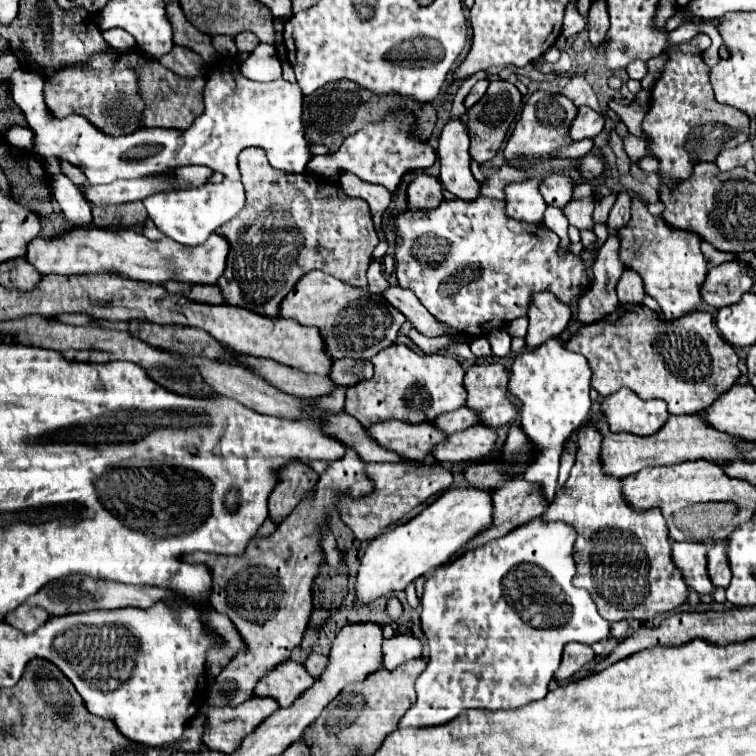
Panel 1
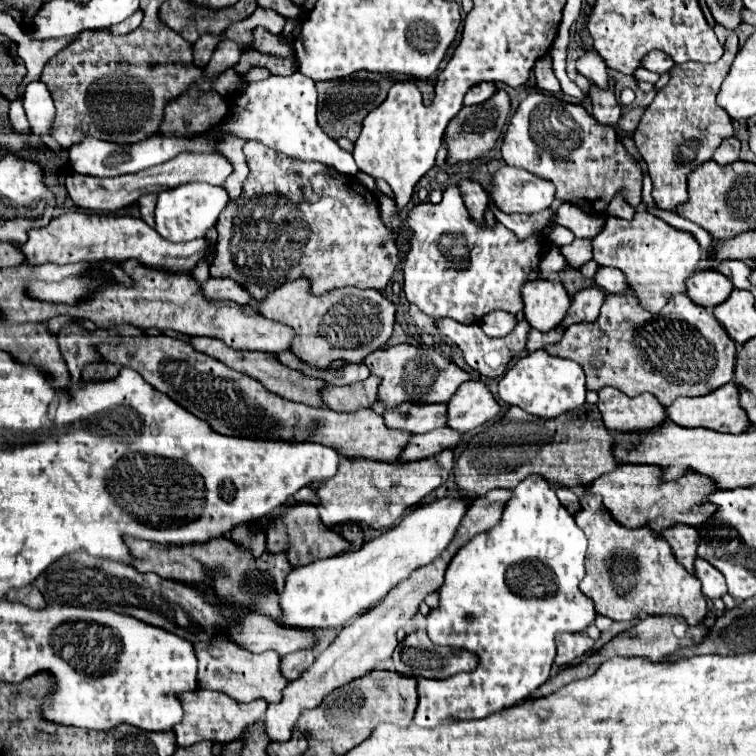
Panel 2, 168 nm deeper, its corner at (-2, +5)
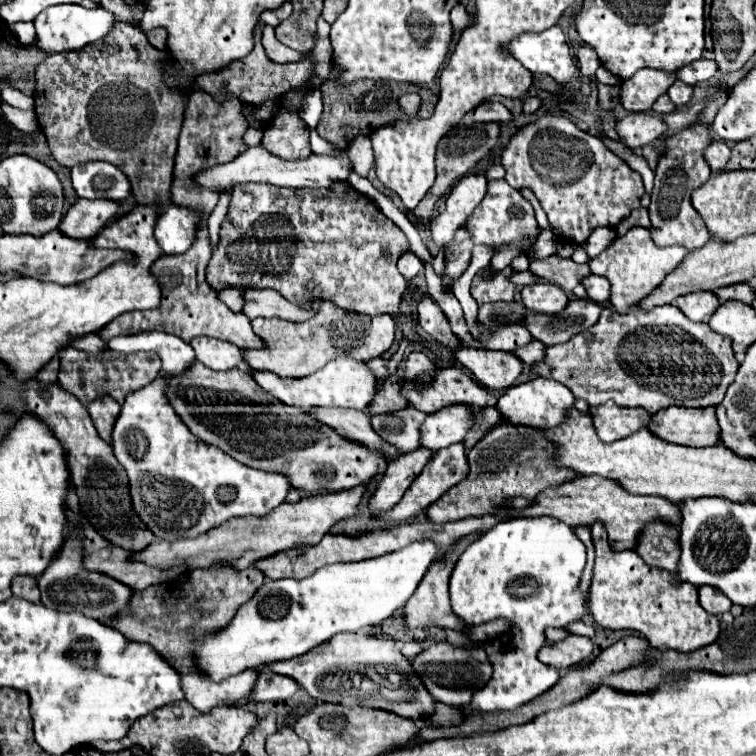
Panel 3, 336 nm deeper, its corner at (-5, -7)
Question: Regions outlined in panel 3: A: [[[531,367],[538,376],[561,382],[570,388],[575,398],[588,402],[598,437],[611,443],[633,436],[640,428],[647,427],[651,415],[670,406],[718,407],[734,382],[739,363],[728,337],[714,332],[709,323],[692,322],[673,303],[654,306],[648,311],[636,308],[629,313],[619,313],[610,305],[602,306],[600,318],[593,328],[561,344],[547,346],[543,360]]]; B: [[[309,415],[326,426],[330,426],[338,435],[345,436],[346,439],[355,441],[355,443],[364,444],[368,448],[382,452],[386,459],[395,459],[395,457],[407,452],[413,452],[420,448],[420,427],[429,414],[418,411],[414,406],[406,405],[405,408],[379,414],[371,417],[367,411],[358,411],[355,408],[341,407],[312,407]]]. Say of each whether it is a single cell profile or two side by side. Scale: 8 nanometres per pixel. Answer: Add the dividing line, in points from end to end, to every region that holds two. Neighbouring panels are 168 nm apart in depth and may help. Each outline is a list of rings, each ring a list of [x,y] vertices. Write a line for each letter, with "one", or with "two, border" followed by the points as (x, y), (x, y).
A: two, border (591, 407), (607, 400), (612, 400), (624, 407), (643, 407), (650, 415)
B: two, border (371, 417), (369, 419), (370, 426), (401, 453)

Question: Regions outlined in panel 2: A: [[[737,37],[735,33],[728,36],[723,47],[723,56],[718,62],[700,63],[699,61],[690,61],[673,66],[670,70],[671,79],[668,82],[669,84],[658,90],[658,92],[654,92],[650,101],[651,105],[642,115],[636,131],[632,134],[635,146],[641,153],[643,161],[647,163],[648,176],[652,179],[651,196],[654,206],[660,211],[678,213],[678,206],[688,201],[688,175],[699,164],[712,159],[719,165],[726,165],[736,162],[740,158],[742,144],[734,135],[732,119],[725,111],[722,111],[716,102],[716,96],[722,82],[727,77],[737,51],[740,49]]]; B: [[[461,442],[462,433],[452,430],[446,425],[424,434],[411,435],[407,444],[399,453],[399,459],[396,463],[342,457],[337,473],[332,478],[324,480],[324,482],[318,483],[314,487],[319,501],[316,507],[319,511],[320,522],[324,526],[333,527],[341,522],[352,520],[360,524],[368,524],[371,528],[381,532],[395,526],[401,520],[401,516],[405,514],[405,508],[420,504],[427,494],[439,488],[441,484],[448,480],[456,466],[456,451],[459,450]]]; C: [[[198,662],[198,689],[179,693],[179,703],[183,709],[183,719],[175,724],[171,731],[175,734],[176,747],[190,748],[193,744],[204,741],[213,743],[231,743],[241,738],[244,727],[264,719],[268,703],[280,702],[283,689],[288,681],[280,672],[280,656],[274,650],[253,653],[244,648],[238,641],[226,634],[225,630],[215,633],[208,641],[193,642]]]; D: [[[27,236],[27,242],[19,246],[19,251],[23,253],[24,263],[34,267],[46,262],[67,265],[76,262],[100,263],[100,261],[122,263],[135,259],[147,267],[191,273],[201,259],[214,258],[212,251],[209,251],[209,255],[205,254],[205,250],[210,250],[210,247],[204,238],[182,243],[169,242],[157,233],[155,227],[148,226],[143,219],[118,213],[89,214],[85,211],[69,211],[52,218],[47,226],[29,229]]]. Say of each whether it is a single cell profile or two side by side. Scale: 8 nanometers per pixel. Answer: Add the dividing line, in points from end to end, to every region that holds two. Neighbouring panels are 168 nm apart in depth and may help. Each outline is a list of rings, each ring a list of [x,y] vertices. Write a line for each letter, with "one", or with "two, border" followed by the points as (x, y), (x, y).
A: two, border (734, 135), (728, 136), (714, 150), (712, 158)
B: two, border (456, 450), (447, 447), (429, 457), (407, 463), (396, 462)
C: two, border (198, 688), (220, 691), (243, 702), (262, 698), (267, 703)
D: one

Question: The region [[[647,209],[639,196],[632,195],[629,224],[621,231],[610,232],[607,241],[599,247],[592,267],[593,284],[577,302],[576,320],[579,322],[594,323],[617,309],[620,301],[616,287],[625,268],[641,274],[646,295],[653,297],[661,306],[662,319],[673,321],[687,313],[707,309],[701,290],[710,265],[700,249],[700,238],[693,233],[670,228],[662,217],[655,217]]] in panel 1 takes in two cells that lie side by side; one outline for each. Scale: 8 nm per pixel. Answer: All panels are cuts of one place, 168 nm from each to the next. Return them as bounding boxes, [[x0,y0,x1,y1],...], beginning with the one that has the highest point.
[[618,195,710,321],[576,232,626,324]]

